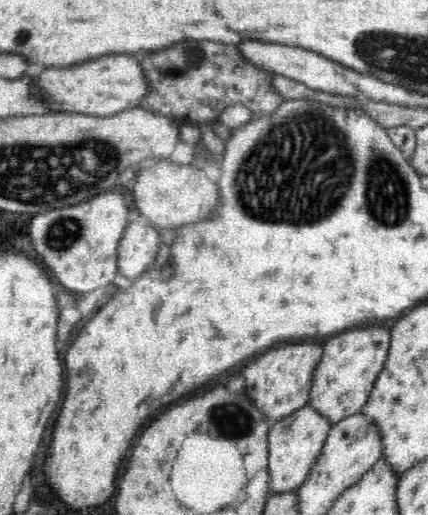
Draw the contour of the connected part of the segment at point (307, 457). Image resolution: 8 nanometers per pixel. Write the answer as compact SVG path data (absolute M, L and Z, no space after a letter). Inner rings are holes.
M308 404L281 420L270 423L267 441L271 493L296 491L304 483L316 459L323 451L331 426L326 416L316 412Z

